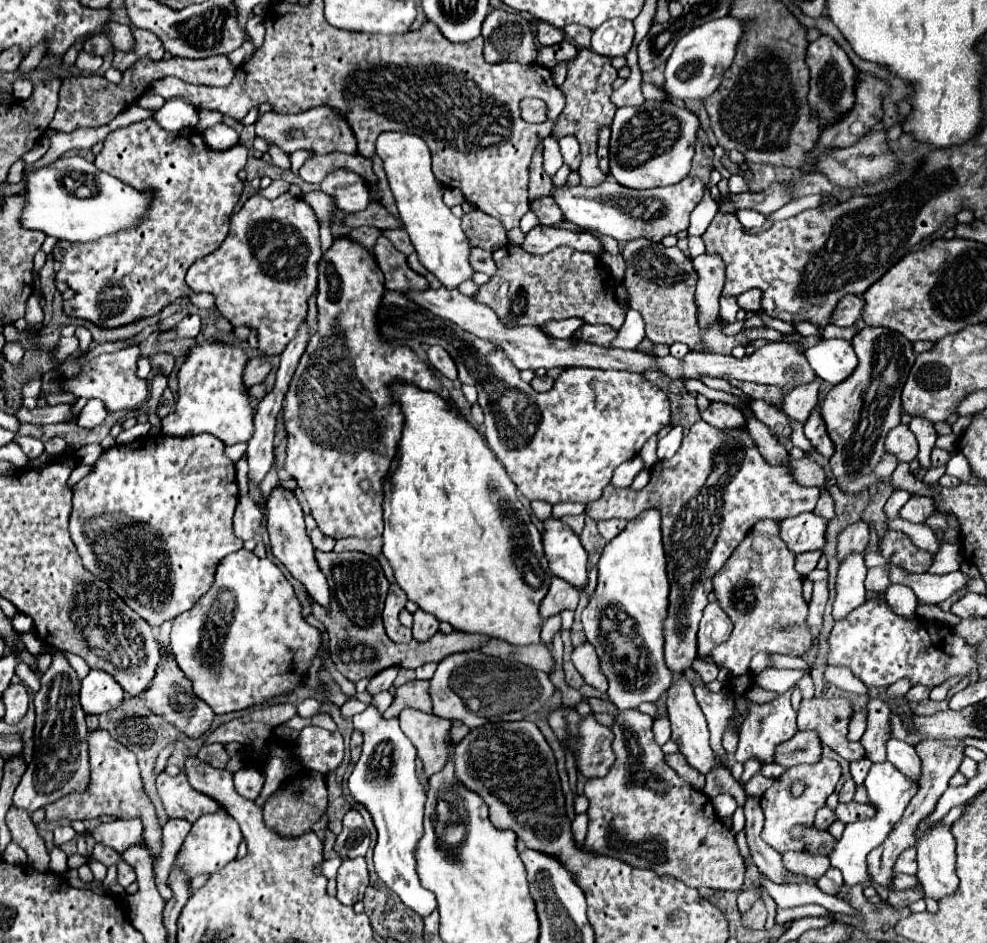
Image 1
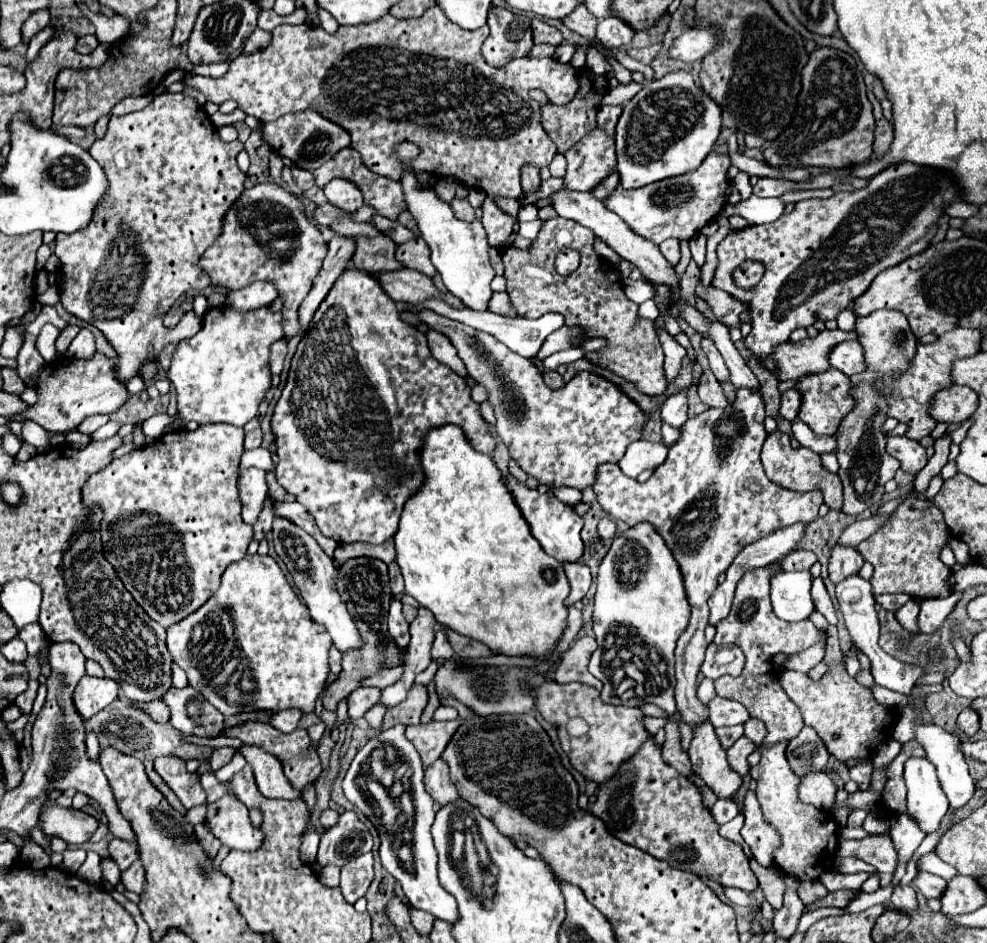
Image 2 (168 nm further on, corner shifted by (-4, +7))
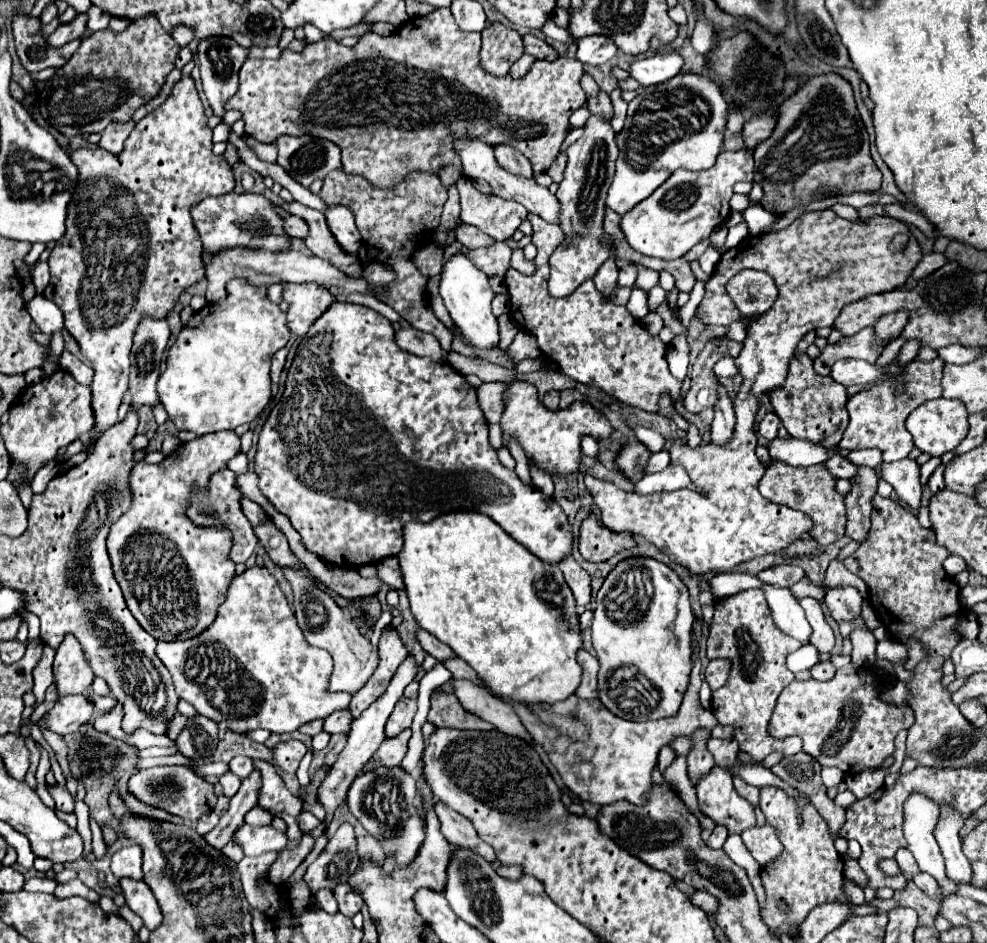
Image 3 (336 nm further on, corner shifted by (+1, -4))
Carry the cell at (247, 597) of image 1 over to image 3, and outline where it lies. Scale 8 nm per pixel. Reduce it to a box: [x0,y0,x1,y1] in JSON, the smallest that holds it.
[156,566,350,734]

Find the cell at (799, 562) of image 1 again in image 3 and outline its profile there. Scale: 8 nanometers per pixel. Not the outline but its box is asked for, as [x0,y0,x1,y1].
[758,564,806,588]

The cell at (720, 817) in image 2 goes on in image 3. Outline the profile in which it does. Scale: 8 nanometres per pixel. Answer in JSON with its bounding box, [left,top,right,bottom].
[706,826,728,848]

